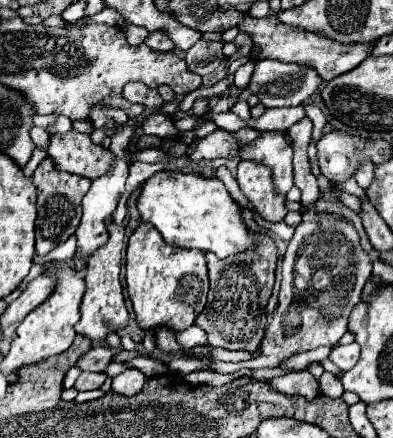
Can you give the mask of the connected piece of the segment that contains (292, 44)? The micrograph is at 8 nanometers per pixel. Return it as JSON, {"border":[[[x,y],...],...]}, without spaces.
{"border":[[[246,16],[246,20],[240,22],[238,28],[240,28],[240,32],[246,32],[246,34],[252,36],[260,60],[262,58],[274,58],[274,60],[282,60],[282,62],[294,62],[294,64],[310,66],[326,82],[330,82],[332,78],[340,76],[340,74],[350,72],[352,68],[356,68],[370,54],[370,46],[372,46],[372,44],[340,44],[340,42],[334,42],[330,38],[322,38],[320,34],[310,34],[306,30],[296,30],[296,28],[284,26],[276,20],[276,16],[260,18],[260,20]]]}

